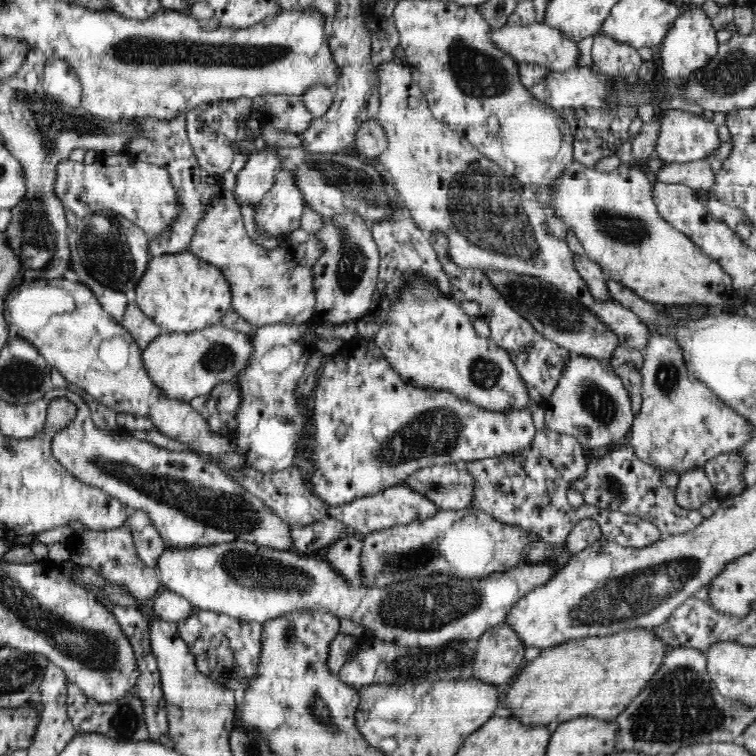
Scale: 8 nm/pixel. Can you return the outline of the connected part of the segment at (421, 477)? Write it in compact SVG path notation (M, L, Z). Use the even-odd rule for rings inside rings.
M461 463L418 469L407 476L404 484L422 493L440 510L455 511L472 506L473 480Z

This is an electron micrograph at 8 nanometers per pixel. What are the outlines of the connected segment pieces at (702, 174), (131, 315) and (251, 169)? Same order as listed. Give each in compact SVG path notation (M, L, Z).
M694 160L689 163L669 163L657 173L650 173L654 181L666 184L683 184L693 189L710 189L714 184L715 172L709 160Z
M128 304L121 325L129 332L140 349L146 348L158 336L164 334L161 328L134 304Z
M260 150L257 154L250 154L245 165L236 173L235 198L244 204L259 203L276 182L277 174L283 170L279 156L274 150Z

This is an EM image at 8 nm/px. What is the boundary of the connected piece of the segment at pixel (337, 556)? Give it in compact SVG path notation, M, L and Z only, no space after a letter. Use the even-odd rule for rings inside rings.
M347 536L334 541L321 555L352 586L359 580L359 561L362 556L363 541L359 536Z

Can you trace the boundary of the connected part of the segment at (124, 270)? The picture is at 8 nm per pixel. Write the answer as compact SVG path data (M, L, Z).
M100 211L76 218L76 252L88 276L117 292L128 292L140 281L147 269L149 238L132 221L122 215Z

